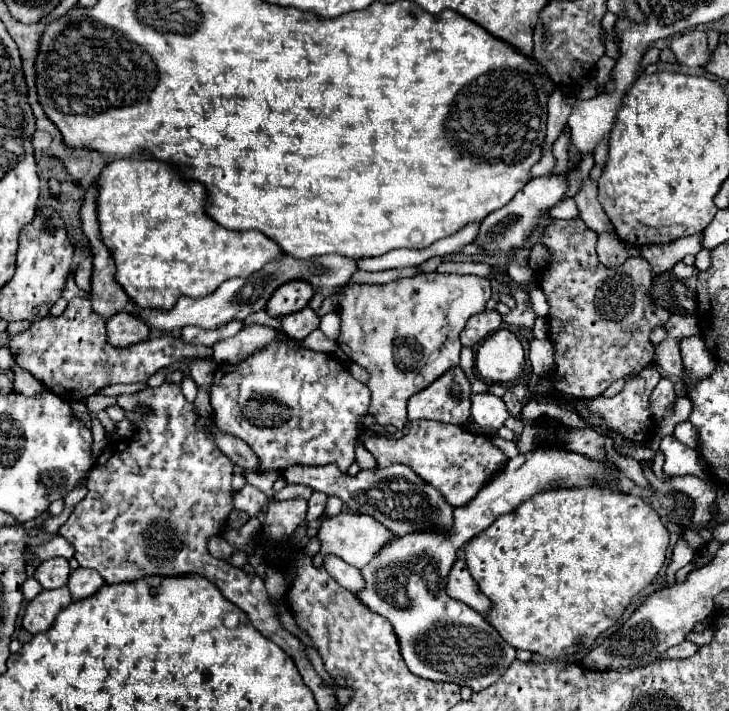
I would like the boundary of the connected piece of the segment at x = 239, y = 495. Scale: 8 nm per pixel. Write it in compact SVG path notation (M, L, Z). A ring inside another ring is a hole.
M245 484L239 492L233 492L233 508L243 510L249 516L257 516L267 500L269 498L261 490L253 488L251 484Z

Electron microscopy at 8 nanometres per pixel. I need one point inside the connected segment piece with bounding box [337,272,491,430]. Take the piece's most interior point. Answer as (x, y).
(405, 333)

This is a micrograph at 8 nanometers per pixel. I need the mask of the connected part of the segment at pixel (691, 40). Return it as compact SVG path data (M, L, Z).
M689 30L671 42L671 50L675 52L677 60L685 66L703 66L713 58L707 42L705 30Z

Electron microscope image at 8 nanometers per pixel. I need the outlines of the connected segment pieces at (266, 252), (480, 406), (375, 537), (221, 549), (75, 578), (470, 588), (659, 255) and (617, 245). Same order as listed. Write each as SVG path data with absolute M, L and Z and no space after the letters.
M121 158L107 164L99 174L99 224L101 238L117 264L117 278L123 290L139 306L173 306L179 296L203 298L213 294L225 280L247 278L265 264L285 256L285 252L257 230L233 232L219 226L205 212L207 188L187 180L171 162Z
M473 394L471 402L473 402L471 420L477 422L477 426L481 426L481 428L497 432L505 424L505 420L509 418L509 410L499 396Z
M341 512L339 516L333 516L333 518L325 516L323 526L321 526L317 536L321 540L321 549L313 557L313 565L317 568L322 566L323 558L327 554L335 554L335 556L343 558L347 564L355 566L355 568L365 568L389 544L389 540L395 538L375 518L371 518L367 514L345 514L345 512Z
M213 536L208 541L210 554L217 559L227 560L235 550L220 536Z
M89 568L73 570L67 580L67 588L69 588L73 600L81 600L81 598L95 594L97 588L101 588L103 584L105 584L105 580L95 570L89 570Z
M457 560L453 564L453 570L449 574L449 582L447 582L447 590L449 596L467 604L469 608L473 608L475 612L487 616L491 612L491 600L479 590L477 582L473 580L473 576L469 574L465 560Z
M697 232L669 244L641 246L641 256L649 260L655 272L665 272L665 270L671 270L675 262L683 260L683 256L697 254L701 250L701 242L703 242L703 232Z
M601 234L599 242L597 242L597 254L599 254L601 264L607 268L615 268L615 266L623 264L623 260L629 258L629 254L621 246L621 240L617 236L609 238L609 234L607 236Z

